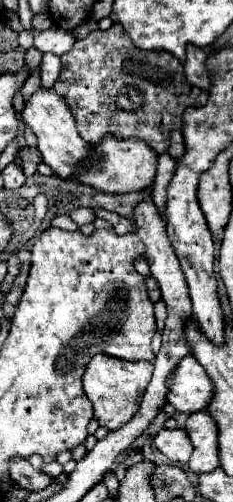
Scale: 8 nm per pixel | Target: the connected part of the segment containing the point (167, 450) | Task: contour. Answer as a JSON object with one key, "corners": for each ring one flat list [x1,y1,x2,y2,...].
{"corners":[[161,429,153,439,155,447,171,461,187,463,191,457,191,439,183,429]]}

